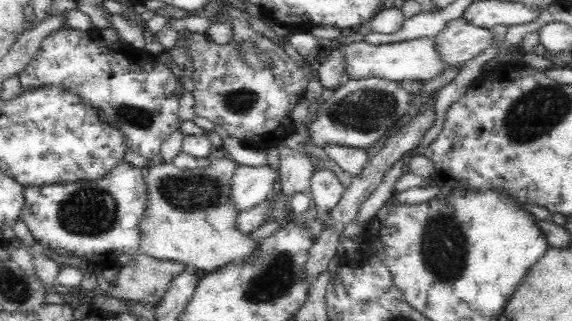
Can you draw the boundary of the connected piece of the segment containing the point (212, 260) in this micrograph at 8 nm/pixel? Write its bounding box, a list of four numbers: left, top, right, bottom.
[139,153,262,275]

